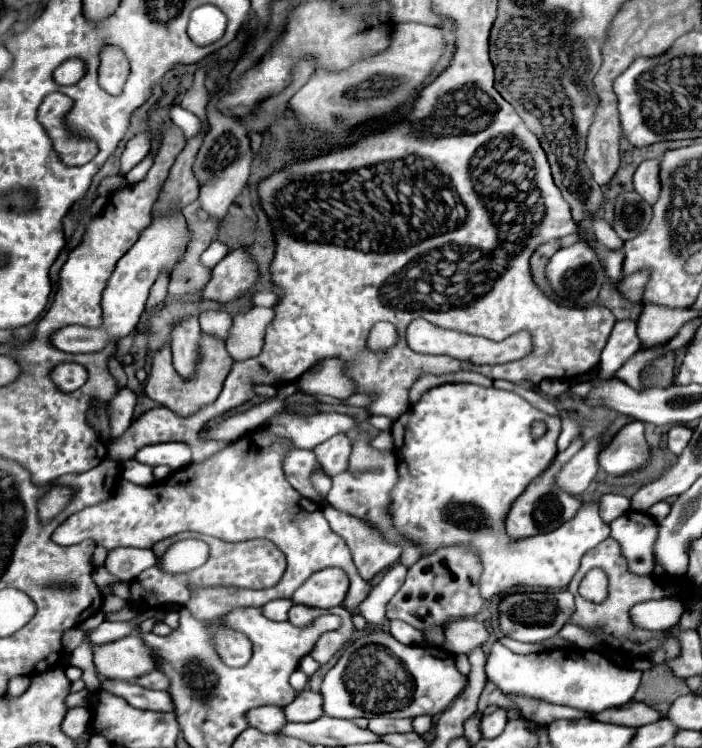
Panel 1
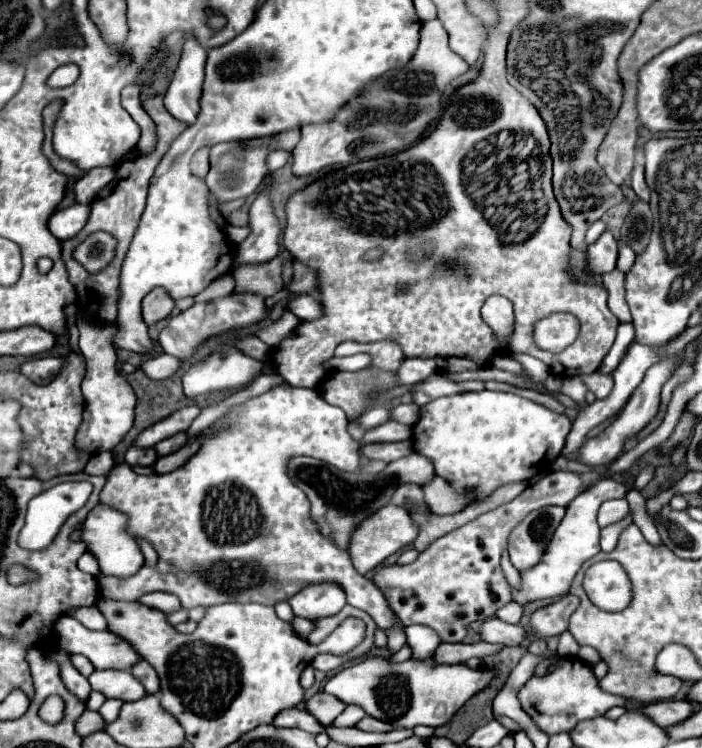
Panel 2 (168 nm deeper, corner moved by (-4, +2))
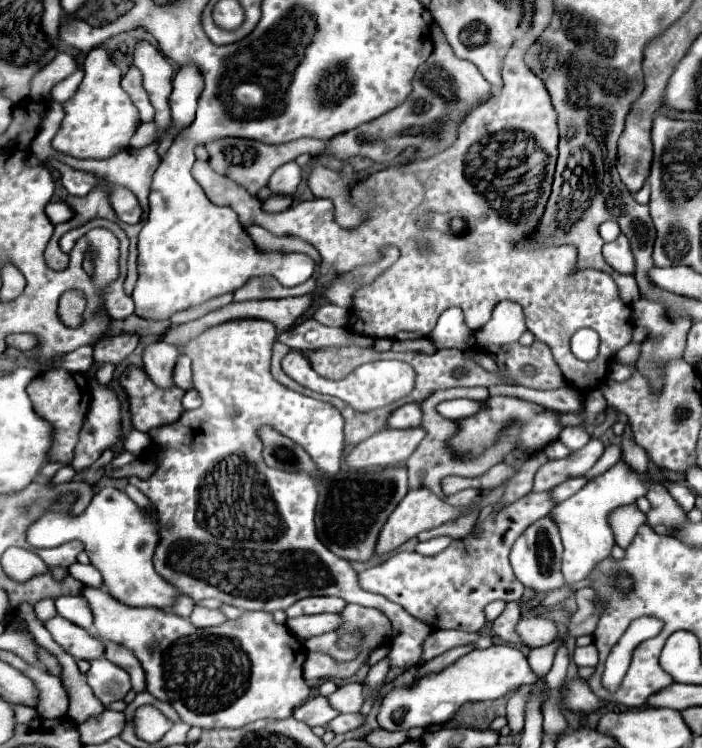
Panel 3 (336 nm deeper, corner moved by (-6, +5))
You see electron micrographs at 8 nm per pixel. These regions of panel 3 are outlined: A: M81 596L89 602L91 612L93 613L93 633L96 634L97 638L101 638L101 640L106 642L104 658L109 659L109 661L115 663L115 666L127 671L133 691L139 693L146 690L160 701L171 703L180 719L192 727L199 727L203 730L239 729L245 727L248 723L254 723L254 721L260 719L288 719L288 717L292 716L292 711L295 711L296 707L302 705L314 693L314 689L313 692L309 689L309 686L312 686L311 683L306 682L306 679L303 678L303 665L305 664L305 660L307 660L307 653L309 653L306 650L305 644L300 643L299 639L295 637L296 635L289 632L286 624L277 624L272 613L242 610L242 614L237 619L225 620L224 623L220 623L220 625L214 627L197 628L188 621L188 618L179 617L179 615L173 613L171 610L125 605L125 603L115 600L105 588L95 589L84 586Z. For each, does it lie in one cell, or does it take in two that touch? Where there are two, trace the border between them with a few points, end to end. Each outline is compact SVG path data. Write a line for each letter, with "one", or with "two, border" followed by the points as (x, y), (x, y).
A: two, border (106, 642), (111, 640), (121, 644), (138, 659), (144, 670), (146, 690)

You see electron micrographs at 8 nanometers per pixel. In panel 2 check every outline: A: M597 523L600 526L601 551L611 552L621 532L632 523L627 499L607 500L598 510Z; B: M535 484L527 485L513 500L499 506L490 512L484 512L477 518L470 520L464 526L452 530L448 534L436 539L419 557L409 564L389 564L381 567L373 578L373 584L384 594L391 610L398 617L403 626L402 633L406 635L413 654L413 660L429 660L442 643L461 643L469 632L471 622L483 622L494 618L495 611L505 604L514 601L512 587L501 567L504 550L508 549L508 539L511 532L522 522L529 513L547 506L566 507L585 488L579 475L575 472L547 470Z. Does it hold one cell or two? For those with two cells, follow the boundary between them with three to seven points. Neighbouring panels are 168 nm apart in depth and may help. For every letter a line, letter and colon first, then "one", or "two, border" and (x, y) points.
A: two, border (629, 515), (614, 523), (600, 529)
B: two, border (403, 627), (412, 624), (427, 626), (443, 642)

